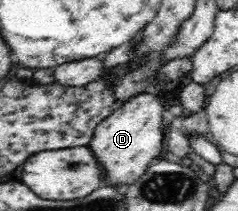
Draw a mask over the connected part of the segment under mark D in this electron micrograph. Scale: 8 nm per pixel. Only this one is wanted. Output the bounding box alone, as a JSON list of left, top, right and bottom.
[90,92,167,186]

